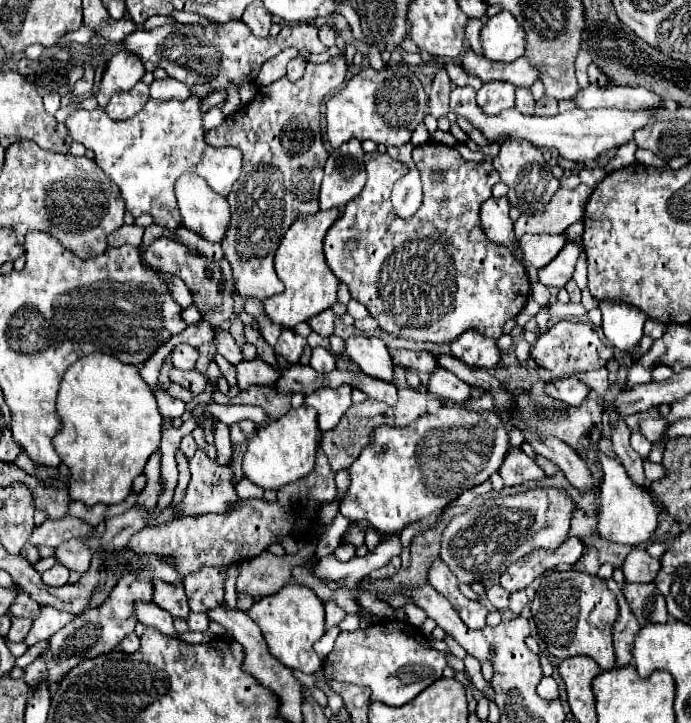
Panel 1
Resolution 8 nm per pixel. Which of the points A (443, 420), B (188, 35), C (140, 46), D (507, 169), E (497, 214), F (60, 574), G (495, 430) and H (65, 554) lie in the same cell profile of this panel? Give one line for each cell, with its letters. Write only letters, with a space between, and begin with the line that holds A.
A G
B C
D
E
F
H

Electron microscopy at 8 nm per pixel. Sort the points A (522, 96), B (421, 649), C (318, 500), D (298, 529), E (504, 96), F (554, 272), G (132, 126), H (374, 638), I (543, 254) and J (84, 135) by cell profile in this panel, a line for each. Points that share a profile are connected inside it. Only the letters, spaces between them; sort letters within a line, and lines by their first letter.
A
B H
C D
E
F
G J
I

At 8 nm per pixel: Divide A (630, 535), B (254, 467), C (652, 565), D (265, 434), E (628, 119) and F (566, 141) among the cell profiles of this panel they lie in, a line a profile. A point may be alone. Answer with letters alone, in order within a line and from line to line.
A
B D
C
E F

